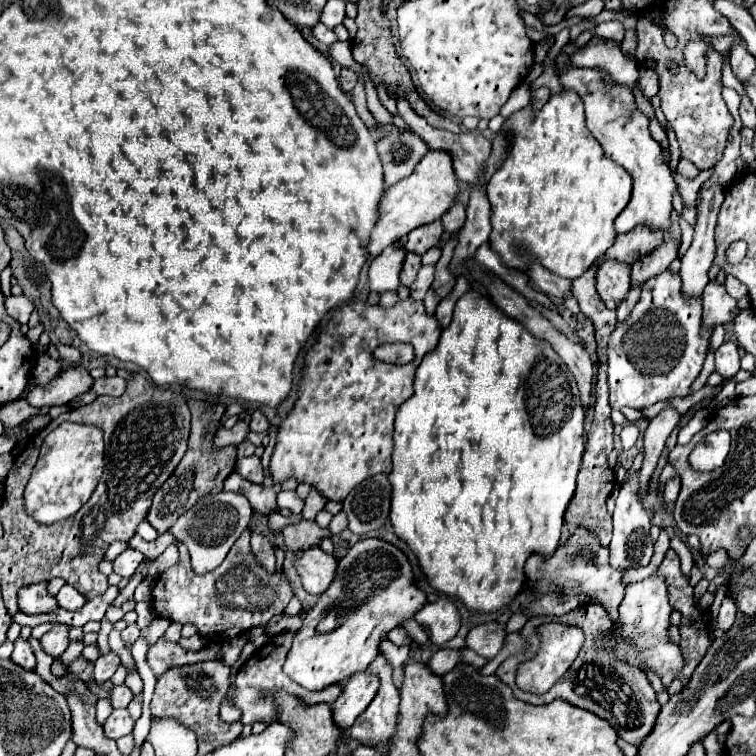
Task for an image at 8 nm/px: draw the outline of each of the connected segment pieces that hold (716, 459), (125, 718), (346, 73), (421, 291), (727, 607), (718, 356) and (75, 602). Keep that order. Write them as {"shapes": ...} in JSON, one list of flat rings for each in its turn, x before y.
{"shapes":[[[725,430,705,436,701,444,691,452,691,466,699,472,711,472,724,464,730,450,731,436]],[[119,708,119,710,113,710,111,716,107,718,107,722,103,724,103,730,105,730,105,736,111,738,111,740,117,740,125,734,131,734,133,732,133,718,129,714,127,708]],[[343,68,343,70,341,70,341,88,343,88,345,92,351,92,353,86,357,84,357,80,359,80,359,76,357,76,355,70,351,70,351,68]],[[431,264,431,266,423,266,423,268,419,270,417,280,415,280,413,286,411,286,411,298,415,298,415,300,423,300,423,298,425,298,427,290,431,288,433,274,435,274,435,264]],[[725,596,723,604,721,604,721,610,719,610,719,624,717,624,717,628,729,630,731,624,735,622,735,614,737,614,737,606,735,606,733,598]],[[723,342,715,350,715,372,725,380,733,378,739,372,739,346,737,342]],[[63,586,61,590,59,590,59,594,55,596,57,598,57,602,59,602,59,606,61,608,65,608,65,610,81,610,83,606,85,606,85,602,87,602,87,598,85,596,81,596,81,592,77,592,75,588,71,588,71,586]]]}

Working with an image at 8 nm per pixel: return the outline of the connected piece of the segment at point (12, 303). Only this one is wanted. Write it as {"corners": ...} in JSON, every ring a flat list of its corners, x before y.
{"corners":[[9,296,9,298,5,298,5,308,7,308,7,314,11,318,15,318,19,324,27,324,27,320,29,320,29,316,33,312,33,304,25,296]]}

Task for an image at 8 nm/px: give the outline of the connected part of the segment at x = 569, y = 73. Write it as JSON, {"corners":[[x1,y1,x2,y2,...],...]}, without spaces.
{"corners":[[561,52,557,56,557,66,563,68,559,72,559,82,563,88,571,88,579,92,579,96,585,102,585,116,587,116,587,128,597,138,597,142,603,146,605,154,623,166,631,178,633,178,633,194,627,204,627,208,621,212,621,216,615,220,615,232,625,234,631,232,635,226,643,224,647,228,669,232,671,228,671,212,673,212,673,194,675,194,675,180,669,170,669,166,663,160,663,152,659,148,659,142,649,132,649,118,645,118,637,106,633,92,621,84,613,84,607,88,601,80,601,76,587,68,567,68,567,56]]}

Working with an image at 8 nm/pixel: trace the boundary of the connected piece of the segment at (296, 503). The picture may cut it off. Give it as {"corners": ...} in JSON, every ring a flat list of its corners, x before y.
{"corners":[[295,490,280,491,277,494,277,505,279,509,286,508,293,514,299,514,303,509,304,500,297,496]]}

